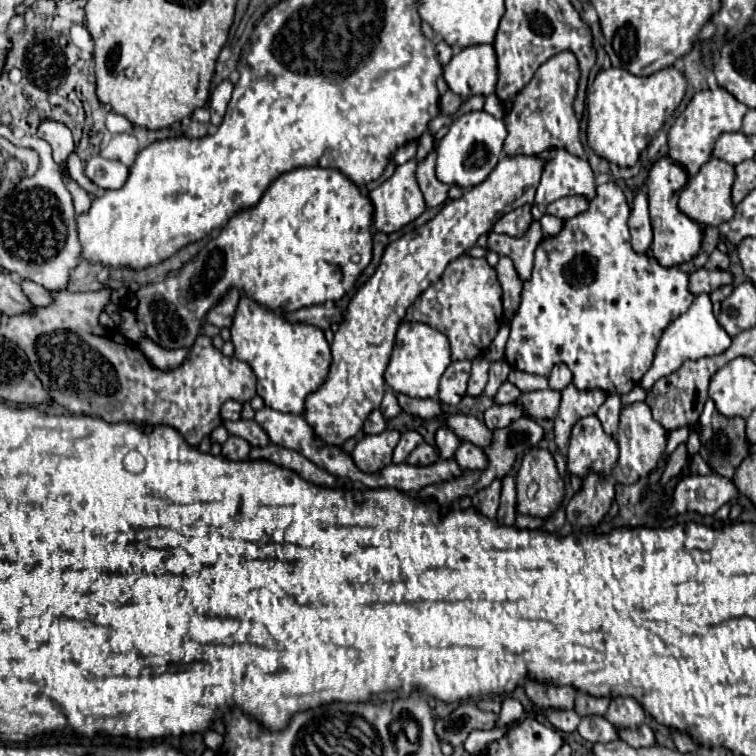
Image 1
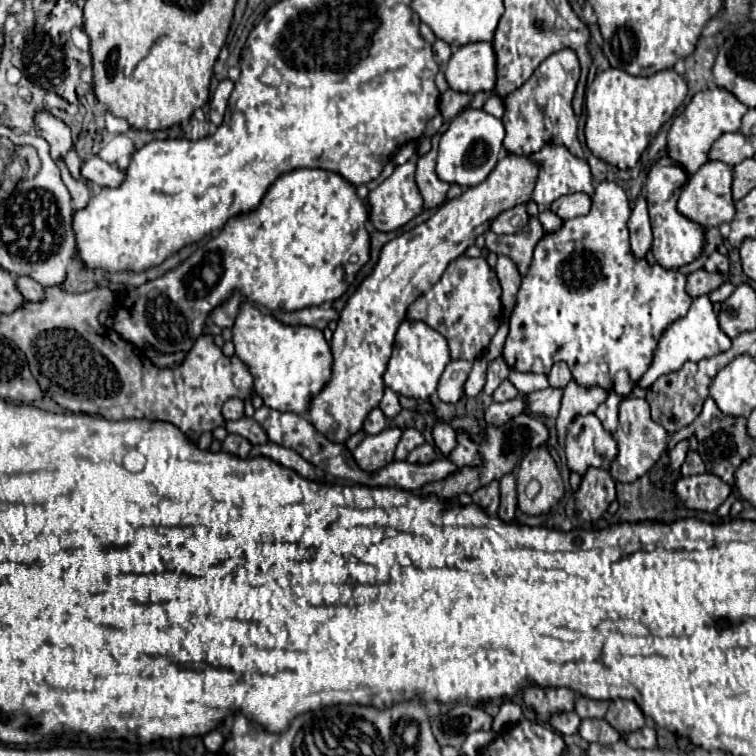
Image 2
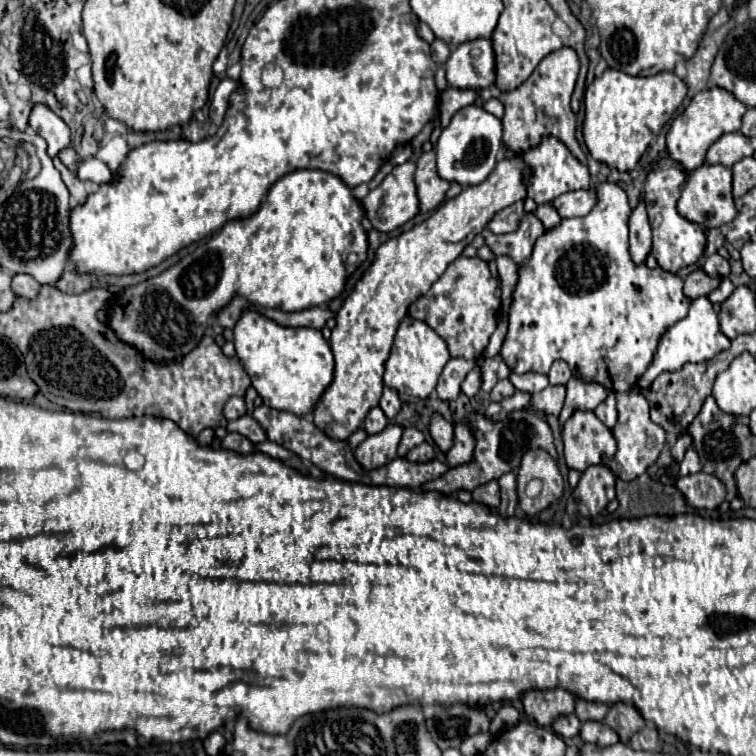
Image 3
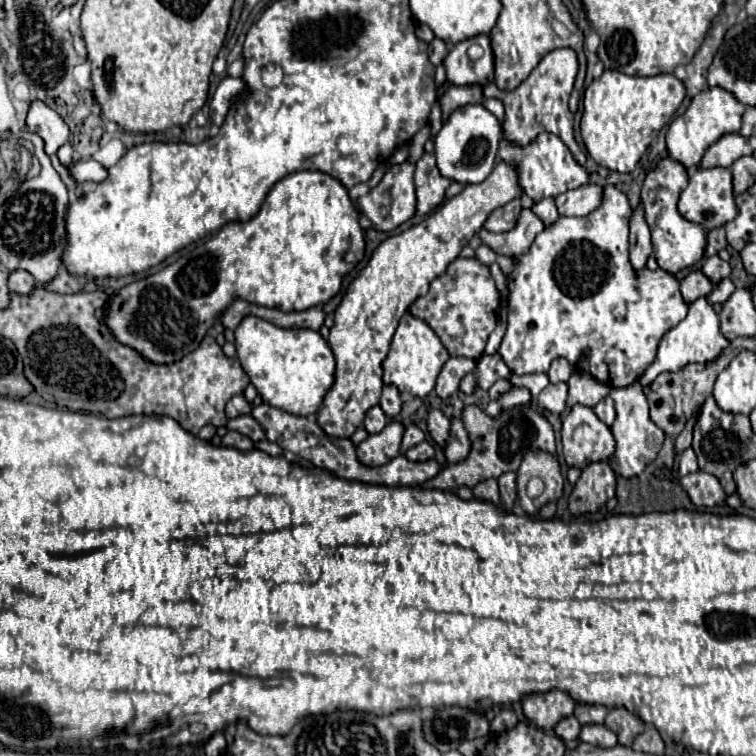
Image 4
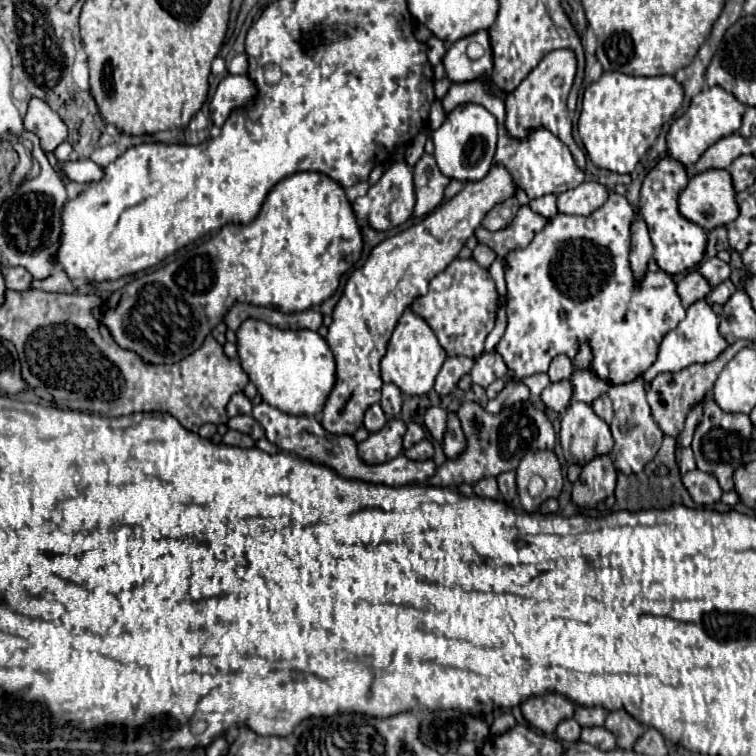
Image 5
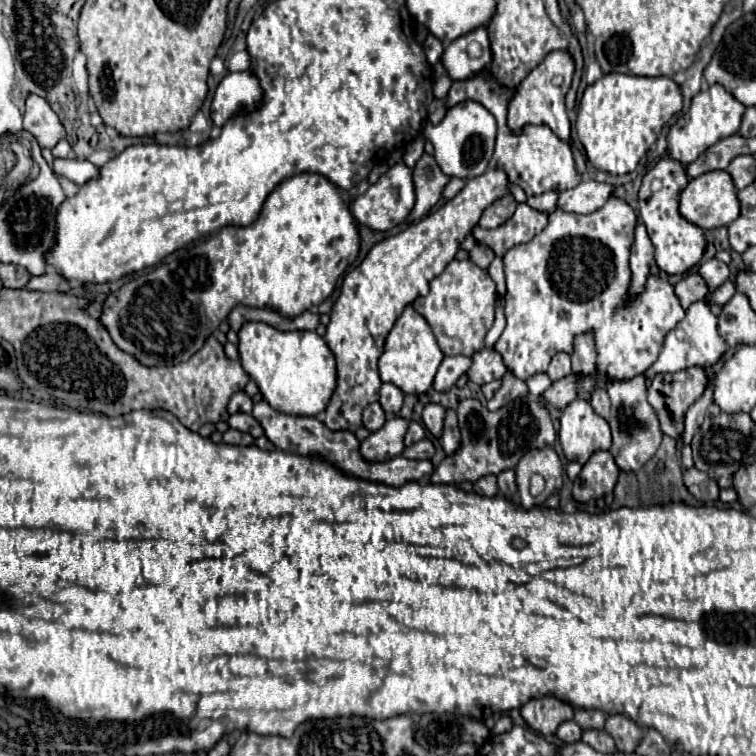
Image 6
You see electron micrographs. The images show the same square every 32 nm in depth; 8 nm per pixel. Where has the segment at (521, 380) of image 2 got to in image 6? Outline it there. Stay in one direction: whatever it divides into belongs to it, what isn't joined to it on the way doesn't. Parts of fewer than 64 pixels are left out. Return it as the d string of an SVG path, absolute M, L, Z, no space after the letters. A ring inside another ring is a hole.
M536 374L536 376L532 376L526 384L528 384L530 394L536 396L536 398L540 398L540 396L544 394L544 390L552 384L552 380L548 378L548 374Z

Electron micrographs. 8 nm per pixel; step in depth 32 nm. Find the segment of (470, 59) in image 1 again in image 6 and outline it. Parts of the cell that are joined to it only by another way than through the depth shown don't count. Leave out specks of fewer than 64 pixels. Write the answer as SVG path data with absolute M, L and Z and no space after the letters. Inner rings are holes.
M484 26L456 38L454 42L450 42L444 48L444 54L442 54L442 64L444 64L444 68L452 80L466 80L474 74L488 72L490 62L492 62L492 54L490 54L488 32ZM470 42L482 42L482 56L478 56L478 58L468 56L466 48Z

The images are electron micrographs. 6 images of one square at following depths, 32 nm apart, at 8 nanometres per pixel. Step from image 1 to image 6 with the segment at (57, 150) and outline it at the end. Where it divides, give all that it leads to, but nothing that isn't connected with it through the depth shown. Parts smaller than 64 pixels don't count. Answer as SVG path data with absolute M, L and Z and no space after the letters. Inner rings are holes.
M36 94L26 96L24 130L30 132L44 148L52 148L58 140L66 136L66 130L60 124L56 112L50 108L50 104L44 98Z

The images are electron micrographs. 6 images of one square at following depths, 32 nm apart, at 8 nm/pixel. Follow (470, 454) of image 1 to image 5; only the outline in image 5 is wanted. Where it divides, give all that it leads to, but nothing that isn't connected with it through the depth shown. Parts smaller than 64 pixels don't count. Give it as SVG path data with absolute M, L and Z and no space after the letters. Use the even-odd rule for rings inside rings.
M454 412L448 414L448 422L446 422L446 434L442 440L444 446L444 454L446 458L456 458L460 452L464 452L466 448L466 440L464 440L464 432L460 428L460 420Z

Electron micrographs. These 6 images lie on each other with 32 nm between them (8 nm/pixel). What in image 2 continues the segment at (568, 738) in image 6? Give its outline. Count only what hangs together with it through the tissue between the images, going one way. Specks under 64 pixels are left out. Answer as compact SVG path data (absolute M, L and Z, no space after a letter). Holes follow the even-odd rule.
M564 712L564 714L554 714L552 720L550 720L550 724L562 736L572 736L572 734L578 732L580 718L576 716L576 712Z

